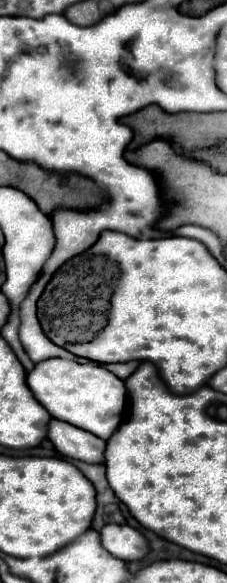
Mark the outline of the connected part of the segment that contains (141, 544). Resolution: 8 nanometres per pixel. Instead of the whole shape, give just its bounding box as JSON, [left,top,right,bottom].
[100,525,148,563]

